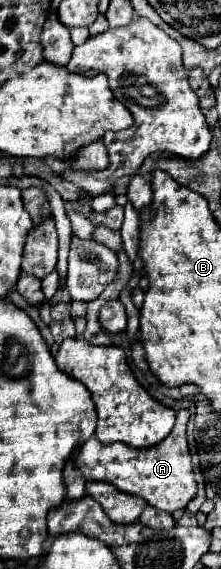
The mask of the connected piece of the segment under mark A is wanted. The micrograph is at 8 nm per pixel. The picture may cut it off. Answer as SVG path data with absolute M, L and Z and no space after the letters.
M180 410L176 416L174 430L160 442L160 446L152 446L148 450L130 448L126 444L114 442L114 444L102 444L96 436L92 436L78 452L76 468L86 476L86 480L104 480L108 484L114 484L120 492L134 494L146 500L146 504L164 510L164 512L176 512L186 510L188 504L196 498L196 478L194 478L194 466L188 450L186 440L186 424L190 420L188 410Z

